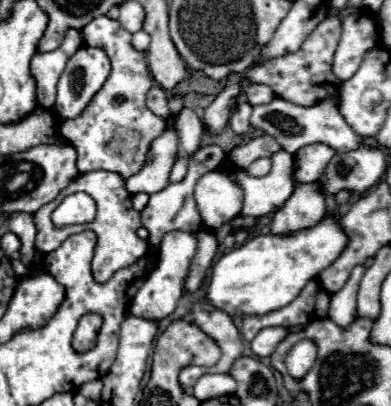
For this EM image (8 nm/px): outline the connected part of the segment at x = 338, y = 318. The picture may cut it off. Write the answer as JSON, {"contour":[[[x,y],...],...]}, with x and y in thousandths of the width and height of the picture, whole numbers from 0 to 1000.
{"contour":[[[916,653],[890,697],[844,732],[844,756],[839,756],[839,781],[870,800],[870,805],[890,805],[910,781],[916,781],[916,766],[910,766],[910,722],[916,722],[916,707],[921,707],[921,687],[931,677],[936,658],[931,653]]]}

